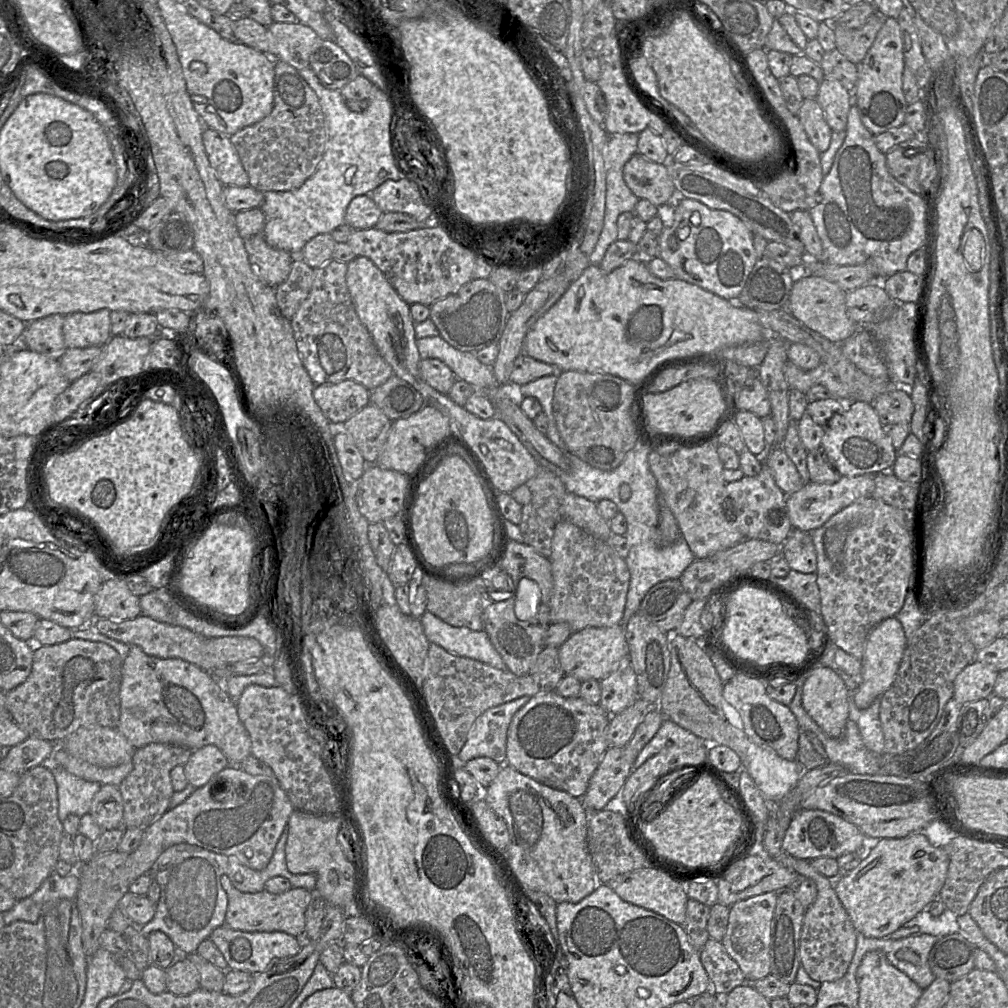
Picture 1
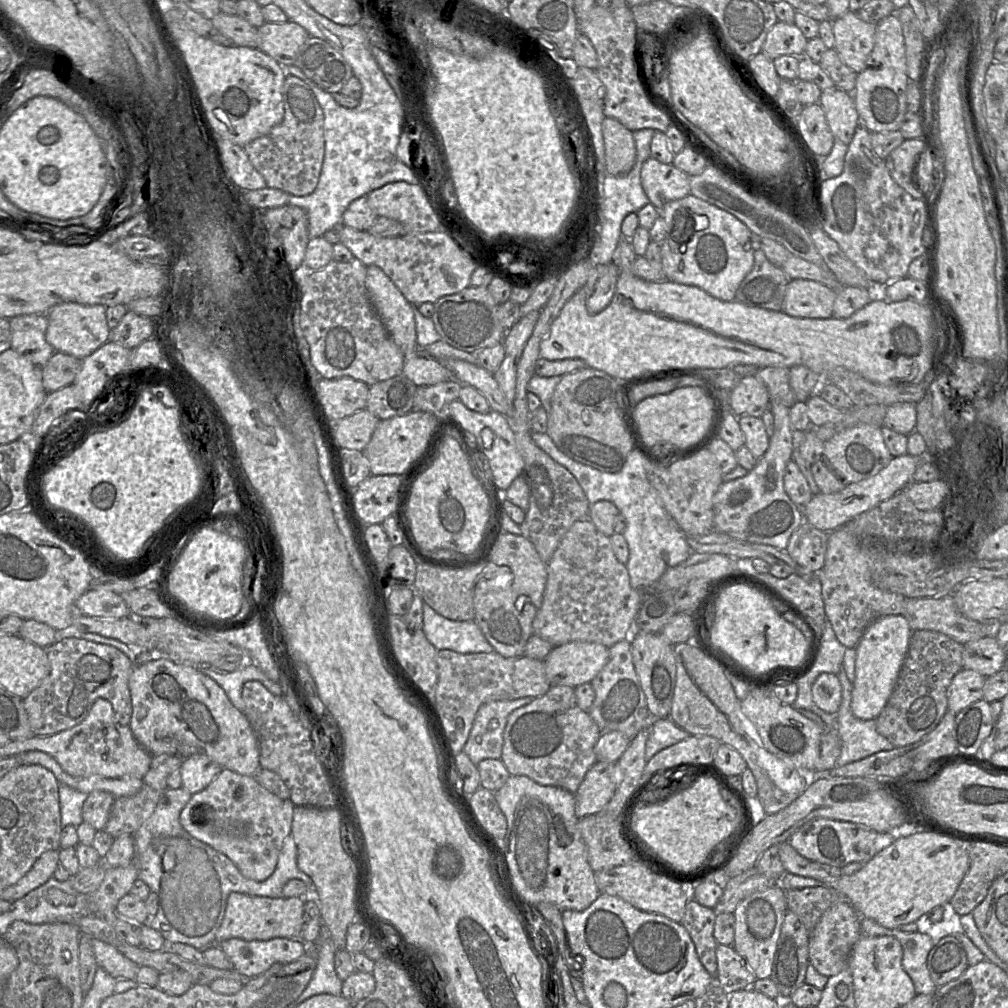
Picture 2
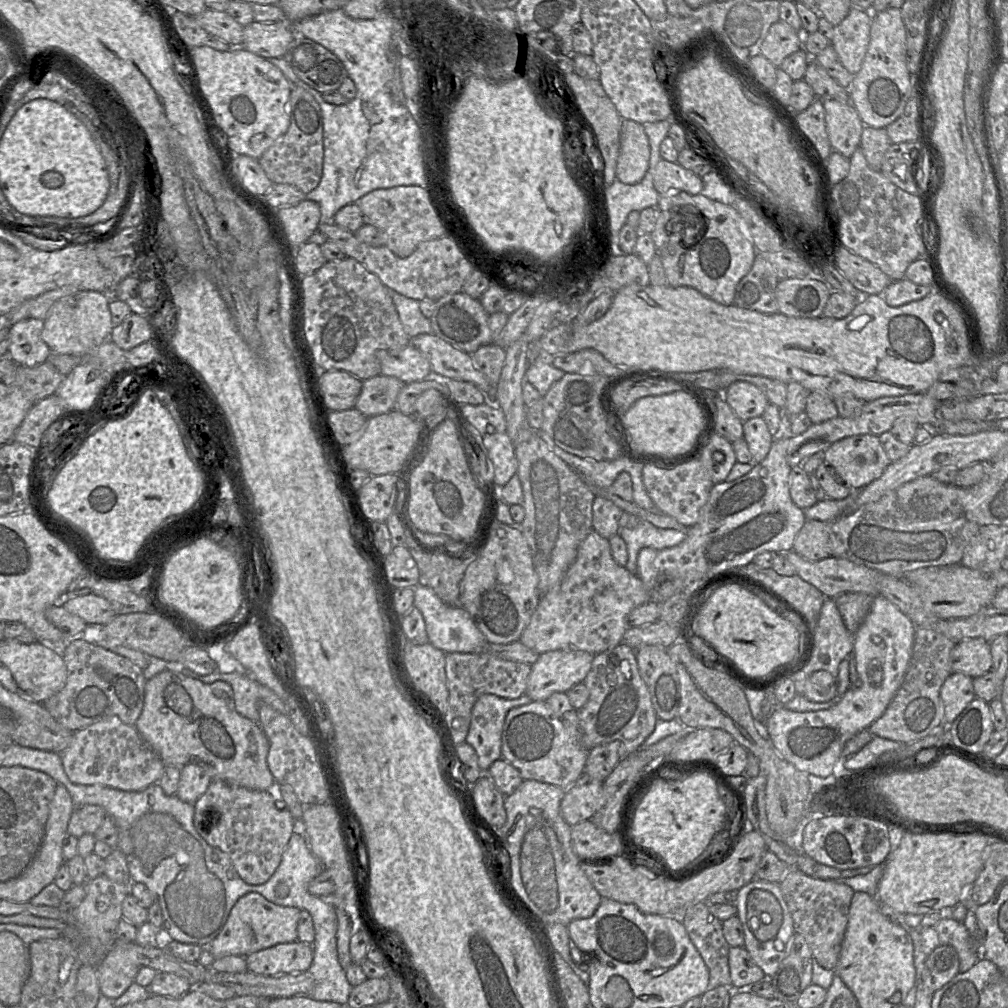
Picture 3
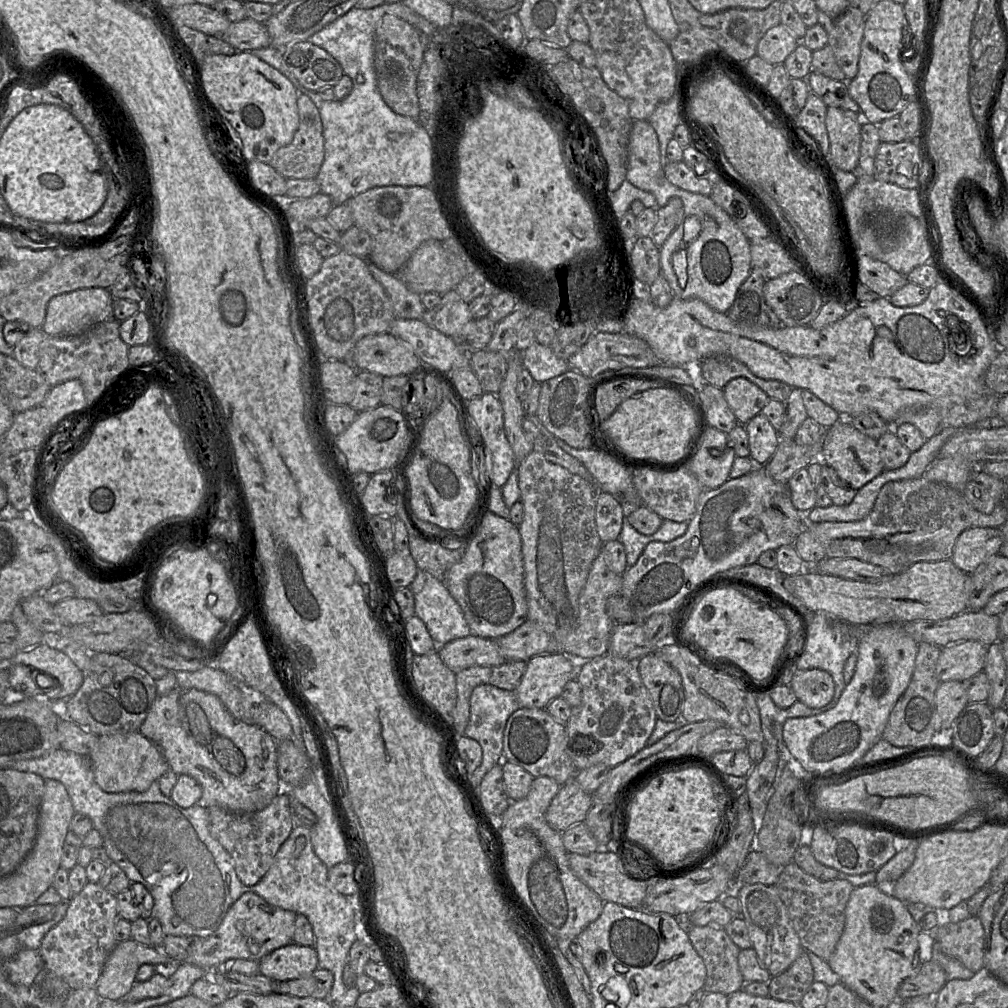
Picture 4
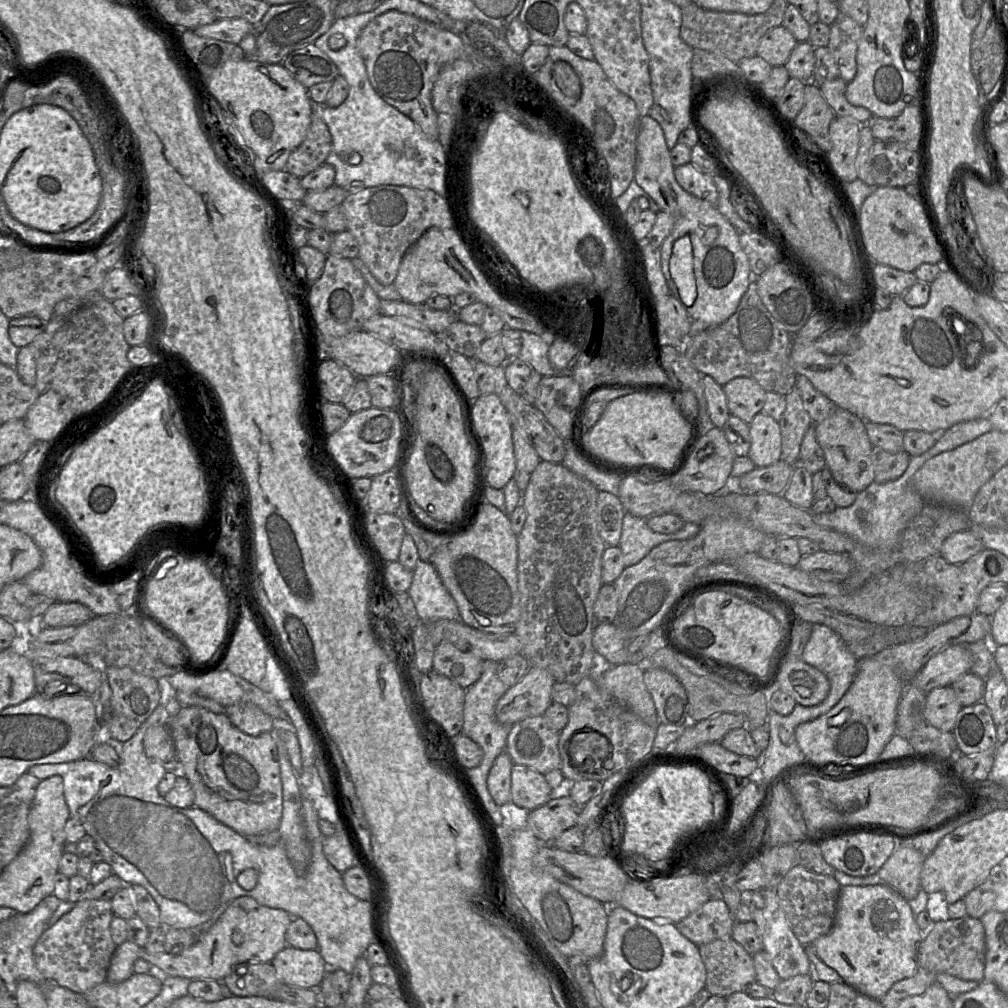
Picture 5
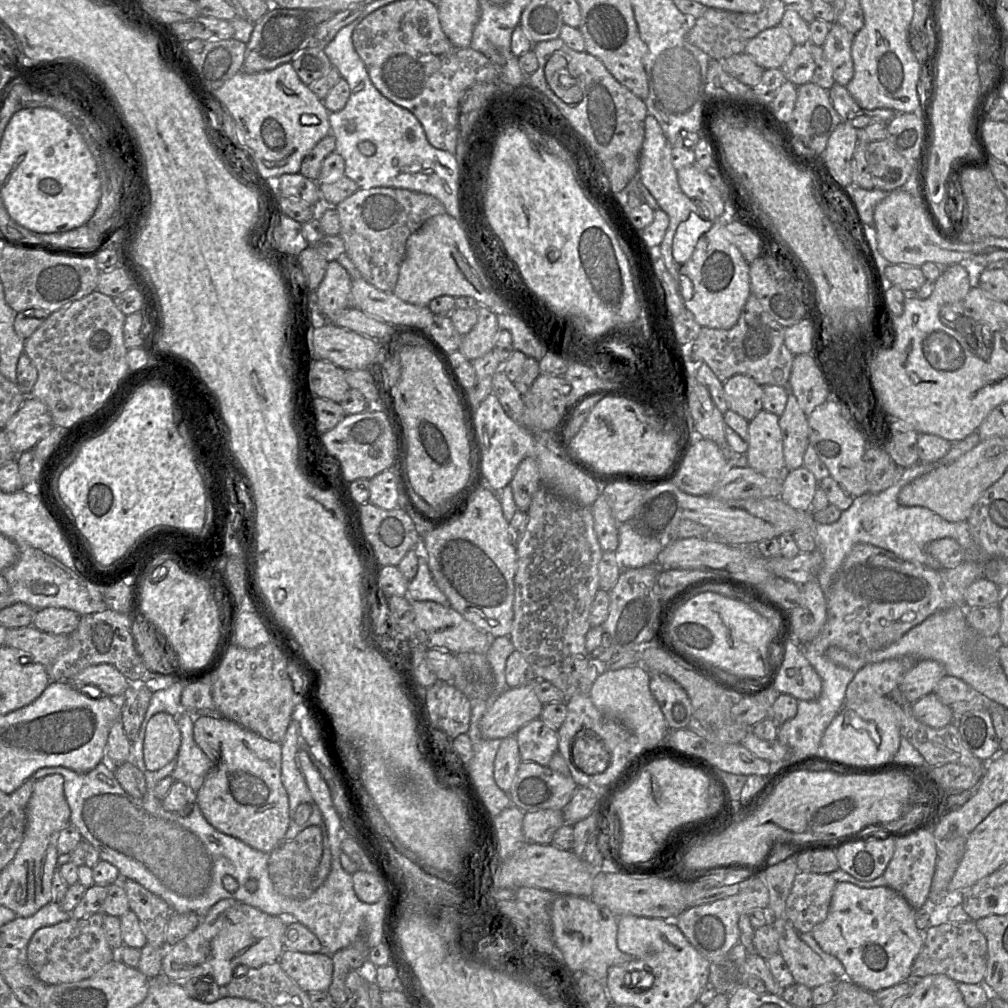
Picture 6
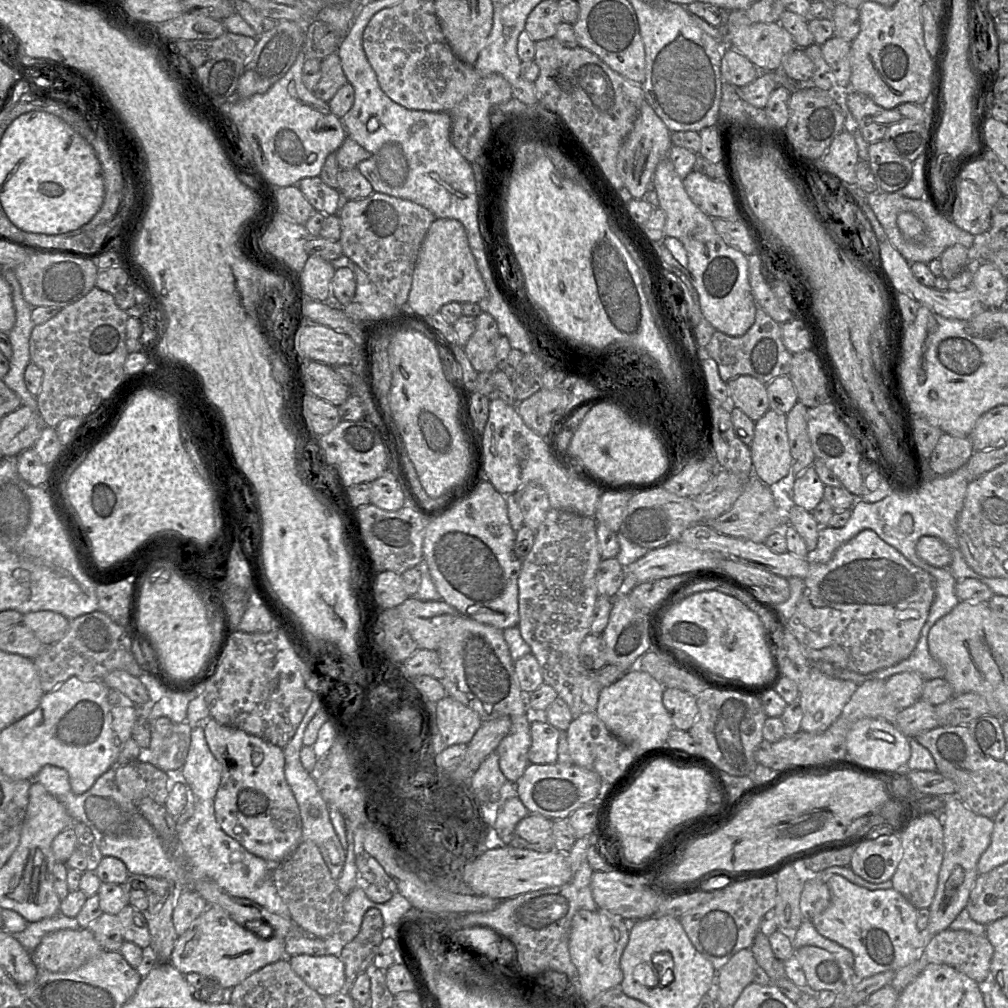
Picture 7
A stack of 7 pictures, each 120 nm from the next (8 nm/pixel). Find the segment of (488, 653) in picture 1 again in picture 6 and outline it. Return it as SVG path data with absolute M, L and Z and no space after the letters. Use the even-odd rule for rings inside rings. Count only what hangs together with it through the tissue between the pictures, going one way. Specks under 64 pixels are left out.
M421 550L419 551L418 570L408 584L407 597L411 601L433 601L443 606L449 606L448 599L435 584L426 557Z

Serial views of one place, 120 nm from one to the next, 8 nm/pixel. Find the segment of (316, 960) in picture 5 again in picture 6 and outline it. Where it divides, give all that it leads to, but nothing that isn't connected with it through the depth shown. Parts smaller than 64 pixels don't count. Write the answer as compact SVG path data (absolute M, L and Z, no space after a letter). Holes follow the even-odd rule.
M284 950L277 962L302 990L327 992L333 973L332 957L329 954Z

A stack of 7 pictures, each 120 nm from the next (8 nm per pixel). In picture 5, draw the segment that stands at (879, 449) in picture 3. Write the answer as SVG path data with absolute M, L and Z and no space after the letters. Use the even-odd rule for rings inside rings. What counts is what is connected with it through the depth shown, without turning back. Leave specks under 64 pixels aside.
M836 408L826 419L815 423L814 432L824 454L825 466L838 483L859 493L874 481L873 446L867 435L866 421L845 409Z

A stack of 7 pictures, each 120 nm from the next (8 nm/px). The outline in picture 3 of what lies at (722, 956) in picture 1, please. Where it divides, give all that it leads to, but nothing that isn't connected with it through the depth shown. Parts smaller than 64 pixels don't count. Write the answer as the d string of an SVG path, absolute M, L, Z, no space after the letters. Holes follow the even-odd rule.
M730 947L728 954L730 977L733 986L753 985L766 977L744 947Z

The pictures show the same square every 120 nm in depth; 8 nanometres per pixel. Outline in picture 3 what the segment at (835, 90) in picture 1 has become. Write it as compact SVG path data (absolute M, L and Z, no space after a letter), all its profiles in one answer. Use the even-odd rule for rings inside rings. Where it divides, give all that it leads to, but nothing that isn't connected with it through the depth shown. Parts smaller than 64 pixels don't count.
M822 100L825 124L833 151L849 158L860 146L864 123L851 103Z

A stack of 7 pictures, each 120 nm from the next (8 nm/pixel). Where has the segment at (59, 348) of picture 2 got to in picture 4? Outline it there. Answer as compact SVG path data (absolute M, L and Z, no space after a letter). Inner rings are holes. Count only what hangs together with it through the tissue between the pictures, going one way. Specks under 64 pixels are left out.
M85 288L53 297L46 309L42 330L47 336L77 336L104 321L113 320L113 297L109 289Z

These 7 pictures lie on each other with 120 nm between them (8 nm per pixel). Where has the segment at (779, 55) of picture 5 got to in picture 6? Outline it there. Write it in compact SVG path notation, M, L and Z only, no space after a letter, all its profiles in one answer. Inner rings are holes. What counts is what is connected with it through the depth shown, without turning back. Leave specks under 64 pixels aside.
M777 25L751 38L746 44L744 53L764 70L781 69L795 45L787 31Z

